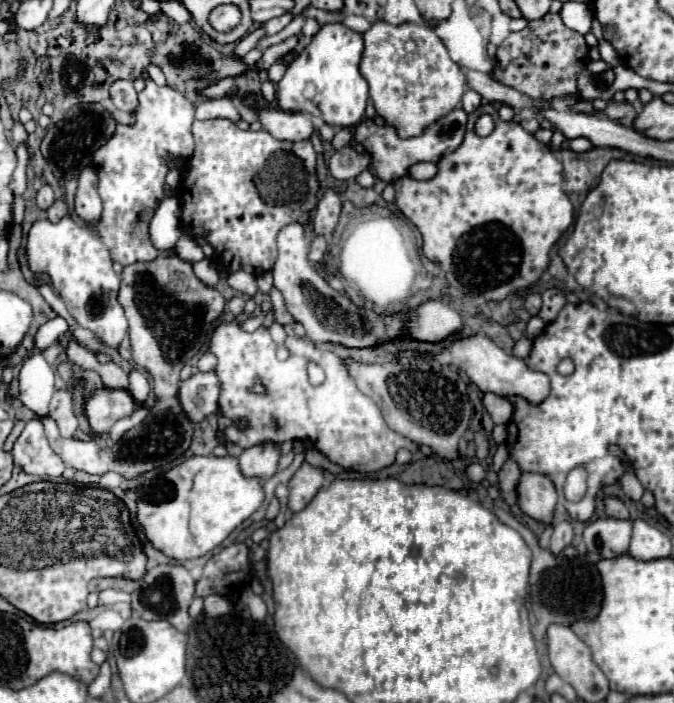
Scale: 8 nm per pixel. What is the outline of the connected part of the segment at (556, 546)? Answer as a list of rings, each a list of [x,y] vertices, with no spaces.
[[[570,522],[556,524],[554,534],[552,534],[552,540],[550,540],[550,550],[552,552],[562,552],[568,544],[572,544],[572,536],[574,536],[574,532],[572,532]]]

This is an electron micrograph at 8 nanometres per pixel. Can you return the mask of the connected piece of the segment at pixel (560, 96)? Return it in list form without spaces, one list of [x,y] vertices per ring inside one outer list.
[[[548,12],[544,18],[528,22],[524,30],[512,32],[498,46],[492,78],[530,98],[542,98],[548,102],[562,100],[566,106],[574,106],[582,100],[578,92],[578,76],[588,62],[588,44],[584,42],[584,36],[566,28],[558,12]]]

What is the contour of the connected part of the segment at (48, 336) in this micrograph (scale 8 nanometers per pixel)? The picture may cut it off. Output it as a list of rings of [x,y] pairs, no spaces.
[[[56,318],[56,320],[50,320],[46,324],[40,326],[40,330],[36,332],[36,348],[38,350],[46,350],[48,346],[52,346],[54,342],[58,342],[58,338],[68,330],[66,322],[62,318]]]

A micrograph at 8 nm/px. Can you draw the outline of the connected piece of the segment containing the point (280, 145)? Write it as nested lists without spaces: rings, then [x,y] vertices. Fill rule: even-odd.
[[[216,118],[216,120],[196,120],[192,124],[192,134],[196,140],[196,150],[192,154],[192,158],[188,160],[188,174],[182,180],[182,188],[178,188],[178,200],[182,206],[182,224],[186,226],[186,230],[190,230],[196,238],[202,236],[202,240],[206,240],[206,244],[210,244],[214,248],[214,260],[216,264],[222,268],[224,274],[234,274],[238,270],[250,272],[250,274],[262,274],[262,272],[270,272],[274,268],[274,260],[276,260],[276,234],[280,232],[280,228],[288,226],[288,224],[302,224],[306,226],[310,220],[312,210],[316,208],[318,202],[318,190],[320,190],[320,180],[318,180],[318,172],[316,172],[316,160],[318,154],[314,150],[314,146],[310,144],[310,140],[302,140],[302,142],[280,142],[276,138],[272,138],[268,132],[260,130],[260,132],[248,132],[248,130],[240,130],[234,122],[226,120],[226,118]]]

